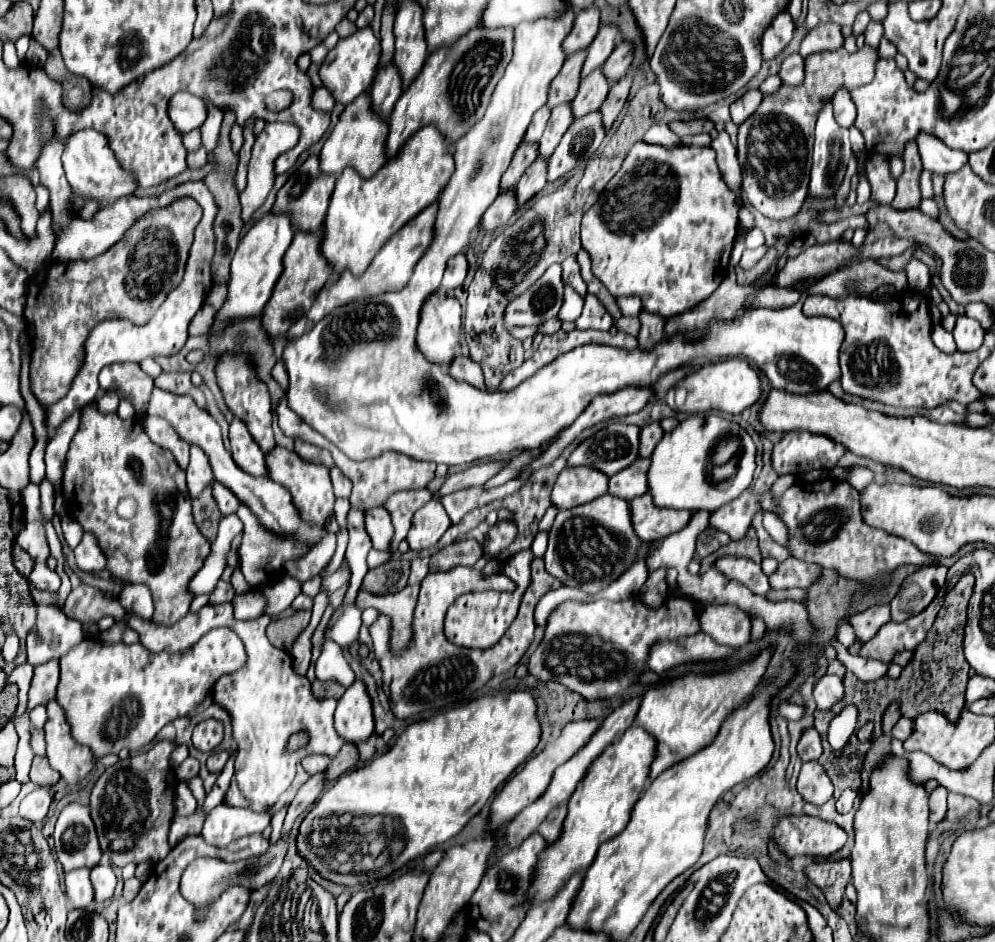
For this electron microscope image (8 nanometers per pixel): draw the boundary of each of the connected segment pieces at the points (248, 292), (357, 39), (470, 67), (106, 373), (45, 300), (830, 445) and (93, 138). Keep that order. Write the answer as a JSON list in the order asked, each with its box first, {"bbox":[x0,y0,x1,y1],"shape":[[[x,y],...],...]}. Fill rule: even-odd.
[{"bbox":[211,215,293,331],"shape":[[[267,215],[253,223],[253,227],[245,233],[241,239],[237,253],[231,261],[231,273],[227,283],[227,299],[223,307],[215,313],[211,331],[217,331],[225,319],[233,319],[233,315],[261,315],[265,303],[271,297],[273,285],[277,283],[281,271],[283,271],[283,253],[287,251],[289,243],[293,239],[293,229],[289,225],[289,217],[285,215]]]},{"bbox":[319,27,381,105],"shape":[[[369,27],[357,29],[351,37],[339,39],[335,49],[329,51],[329,55],[325,57],[325,61],[319,69],[319,77],[321,77],[323,85],[331,91],[335,101],[347,105],[369,87],[377,61],[379,61],[379,55],[381,55],[381,47],[379,47],[379,39],[373,35],[373,31]]]},{"bbox":[385,27,513,159],"shape":[[[487,27],[473,29],[467,35],[463,35],[453,47],[437,49],[433,55],[429,55],[419,77],[411,83],[411,87],[407,91],[401,93],[399,101],[393,107],[393,113],[389,117],[389,135],[387,135],[387,143],[385,143],[387,159],[395,157],[399,153],[399,149],[403,149],[407,139],[425,125],[435,125],[439,129],[439,133],[447,139],[447,143],[451,143],[451,145],[457,139],[461,139],[461,135],[465,135],[465,131],[469,131],[469,127],[473,127],[483,117],[483,113],[489,105],[491,93],[493,93],[497,81],[503,77],[503,71],[505,71],[507,63],[511,61],[511,55],[513,55],[513,29],[487,29]]]},{"bbox":[99,363,153,415],"shape":[[[115,363],[101,369],[99,375],[101,389],[121,389],[131,405],[135,407],[135,415],[145,415],[147,399],[153,389],[153,377],[147,375],[139,363]]]},{"bbox":[23,197,201,405],"shape":[[[181,197],[169,203],[167,207],[151,209],[143,219],[139,219],[139,231],[133,233],[137,239],[129,239],[127,233],[125,239],[117,241],[113,247],[109,247],[109,251],[101,253],[95,259],[89,261],[79,259],[65,263],[49,261],[49,267],[37,271],[37,275],[29,283],[23,315],[33,345],[31,353],[33,393],[43,405],[57,403],[57,399],[61,399],[61,395],[69,391],[69,383],[73,383],[73,375],[77,375],[77,367],[81,367],[81,343],[85,343],[85,335],[89,335],[89,331],[93,331],[93,327],[101,323],[101,319],[129,319],[135,325],[145,325],[155,315],[155,311],[165,301],[167,293],[173,291],[183,279],[189,247],[193,243],[193,231],[199,221],[201,221],[201,205],[191,197]],[[37,283],[41,285],[39,291],[35,289]]]},{"bbox":[771,431,845,475],"shape":[[[789,431],[773,447],[771,461],[777,475],[801,475],[813,469],[833,469],[843,457],[845,447],[827,435],[811,435],[807,431]]]},{"bbox":[61,129,137,207],"shape":[[[93,129],[77,131],[77,133],[71,133],[69,137],[65,137],[61,161],[63,161],[65,177],[67,177],[69,185],[73,187],[73,191],[89,197],[93,201],[101,201],[101,207],[109,207],[115,199],[135,193],[135,187],[137,187],[135,175],[121,169],[113,151],[107,145],[107,137]]]}]

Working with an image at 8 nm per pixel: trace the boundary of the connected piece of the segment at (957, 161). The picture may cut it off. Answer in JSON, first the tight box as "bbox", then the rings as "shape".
{"bbox":[915,131,967,175],"shape":[[[921,131],[921,135],[917,135],[915,141],[919,145],[923,167],[933,173],[945,175],[957,171],[967,161],[965,151],[953,151],[951,147],[945,147],[945,143],[941,143],[935,135],[925,135],[925,131]]]}

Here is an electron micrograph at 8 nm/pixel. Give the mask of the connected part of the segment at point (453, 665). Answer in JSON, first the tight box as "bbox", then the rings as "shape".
{"bbox":[369,559,561,719],"shape":[[[543,559],[531,561],[531,582],[521,601],[519,615],[509,627],[509,631],[503,635],[499,643],[495,643],[489,649],[467,649],[467,647],[457,647],[455,643],[449,643],[449,639],[445,639],[443,635],[443,619],[445,619],[445,611],[449,609],[449,605],[463,593],[475,593],[475,591],[487,591],[487,589],[513,591],[515,583],[503,573],[497,573],[485,579],[481,577],[479,571],[473,571],[471,567],[455,567],[445,573],[429,573],[421,581],[419,599],[417,599],[415,617],[413,617],[417,637],[411,643],[409,651],[397,653],[397,655],[389,651],[389,629],[385,629],[383,615],[379,615],[377,621],[369,627],[373,643],[372,650],[381,665],[382,687],[391,699],[393,715],[399,719],[415,717],[425,711],[431,711],[431,703],[433,703],[433,711],[445,709],[453,703],[459,703],[471,697],[491,677],[503,675],[509,669],[513,669],[521,661],[521,657],[527,653],[534,639],[536,624],[533,613],[538,601],[550,587],[557,589],[561,585],[561,581],[545,571]]]}

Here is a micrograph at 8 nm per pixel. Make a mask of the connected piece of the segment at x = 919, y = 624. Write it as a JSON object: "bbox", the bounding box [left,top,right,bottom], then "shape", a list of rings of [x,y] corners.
{"bbox":[859,603,935,663],"shape":[[[931,603],[925,611],[921,611],[921,615],[915,615],[905,623],[893,623],[893,621],[885,623],[885,627],[881,627],[881,631],[877,631],[877,635],[869,639],[869,643],[861,645],[859,655],[889,663],[897,651],[903,649],[913,651],[931,629],[929,623],[933,623],[933,615],[935,615],[935,603]]]}

